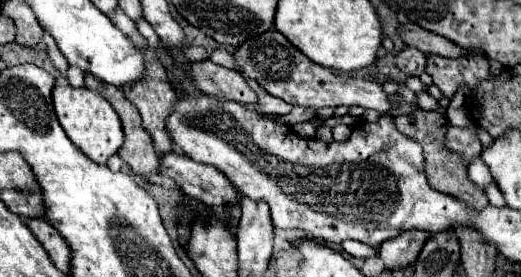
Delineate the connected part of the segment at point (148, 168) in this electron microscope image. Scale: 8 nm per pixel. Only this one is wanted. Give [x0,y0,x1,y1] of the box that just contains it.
[85,73,159,177]

